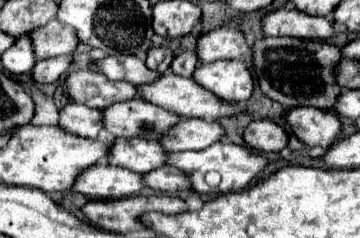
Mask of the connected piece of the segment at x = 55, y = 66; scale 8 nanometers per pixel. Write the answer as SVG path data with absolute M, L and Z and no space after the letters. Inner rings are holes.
M61 55L61 57L53 57L53 59L43 59L37 61L33 67L33 81L39 85L47 85L47 83L55 83L71 65L71 57L69 55Z

